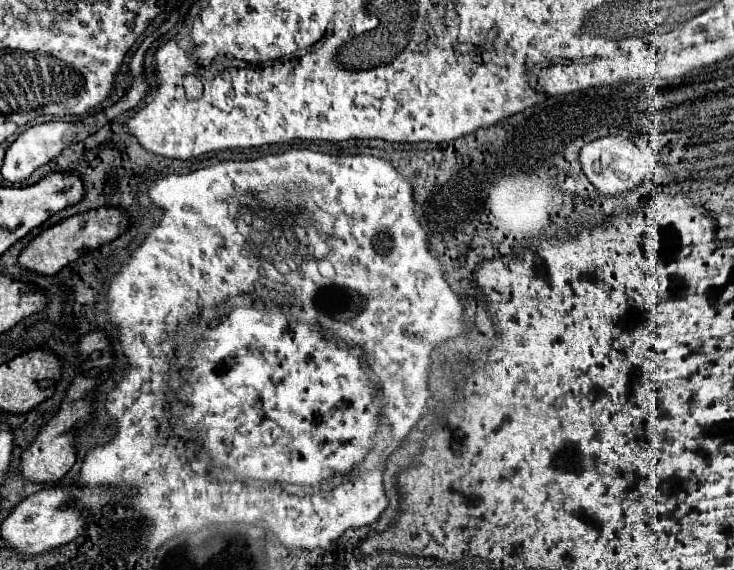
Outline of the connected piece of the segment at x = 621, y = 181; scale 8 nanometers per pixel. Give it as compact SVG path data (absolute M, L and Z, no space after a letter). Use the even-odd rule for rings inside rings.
M618 135L616 137L602 137L592 143L586 143L580 149L580 163L582 163L582 171L586 173L588 181L600 193L604 193L608 197L616 197L626 191L636 189L644 181L644 177L648 175L648 163L644 161L644 155L640 153L640 149L632 141L622 139Z

